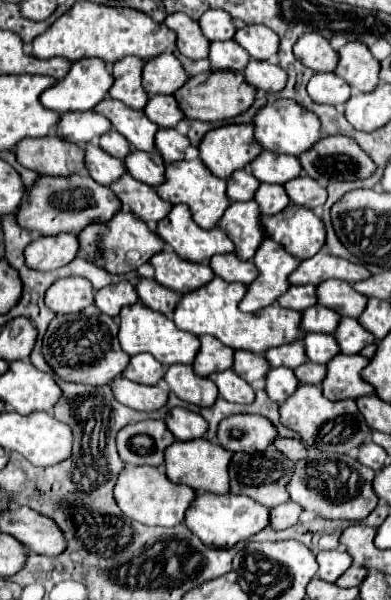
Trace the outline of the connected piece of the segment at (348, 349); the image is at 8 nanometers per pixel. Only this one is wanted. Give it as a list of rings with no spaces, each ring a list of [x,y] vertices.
[[[343,318],[335,332],[335,338],[343,354],[359,354],[367,344],[375,342],[375,336],[367,332],[355,318]]]

